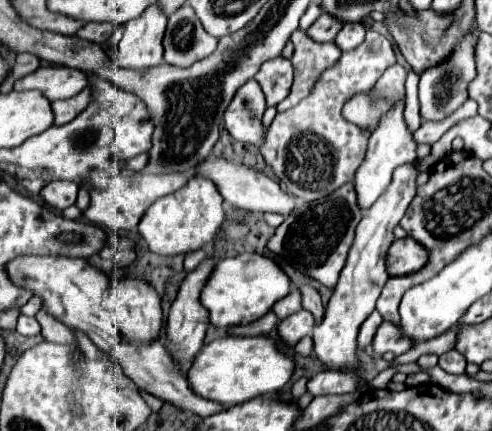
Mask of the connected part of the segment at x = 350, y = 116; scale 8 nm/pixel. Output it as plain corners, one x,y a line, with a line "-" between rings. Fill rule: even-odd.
400,64
390,66
378,80
372,96
354,96
352,100
348,100
348,104
342,110
344,118
362,128
374,130
378,118
398,98
404,96
404,78
406,78
406,68
402,68

